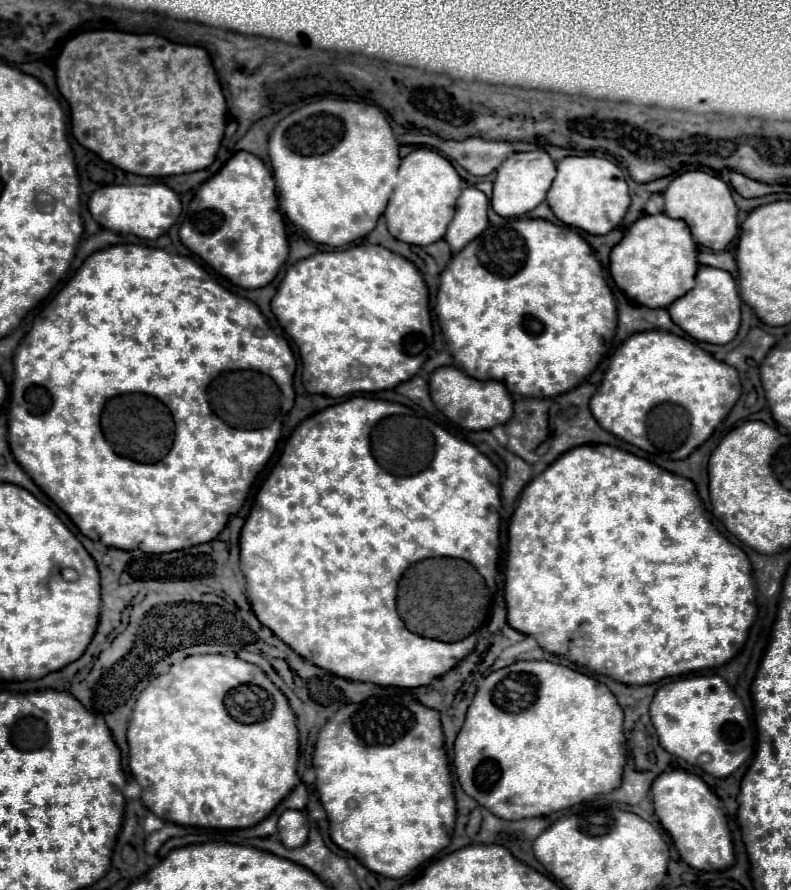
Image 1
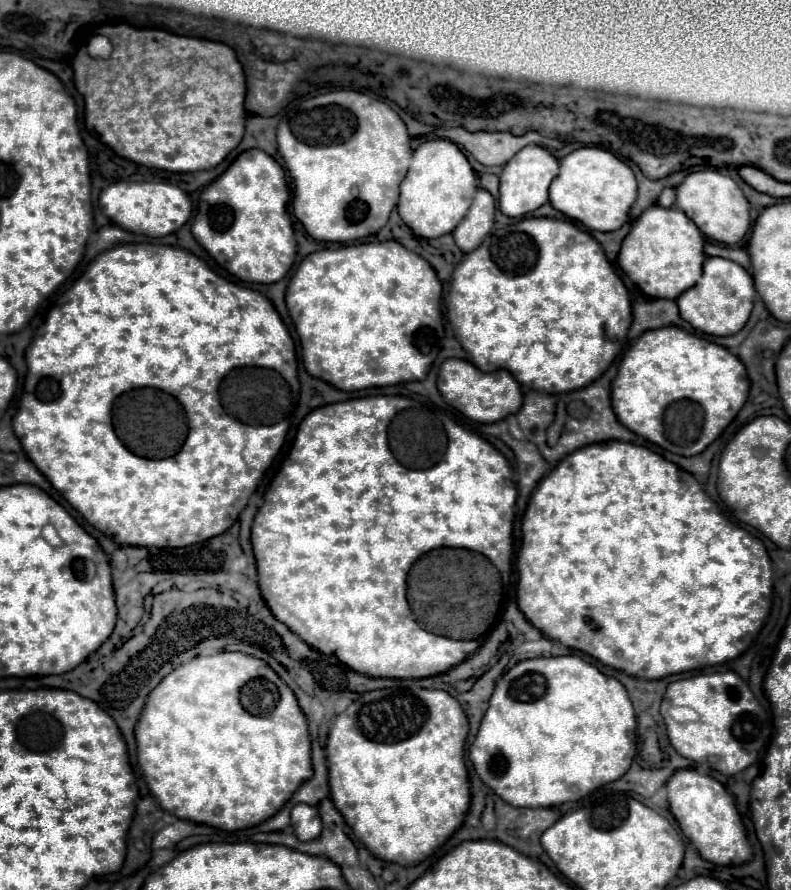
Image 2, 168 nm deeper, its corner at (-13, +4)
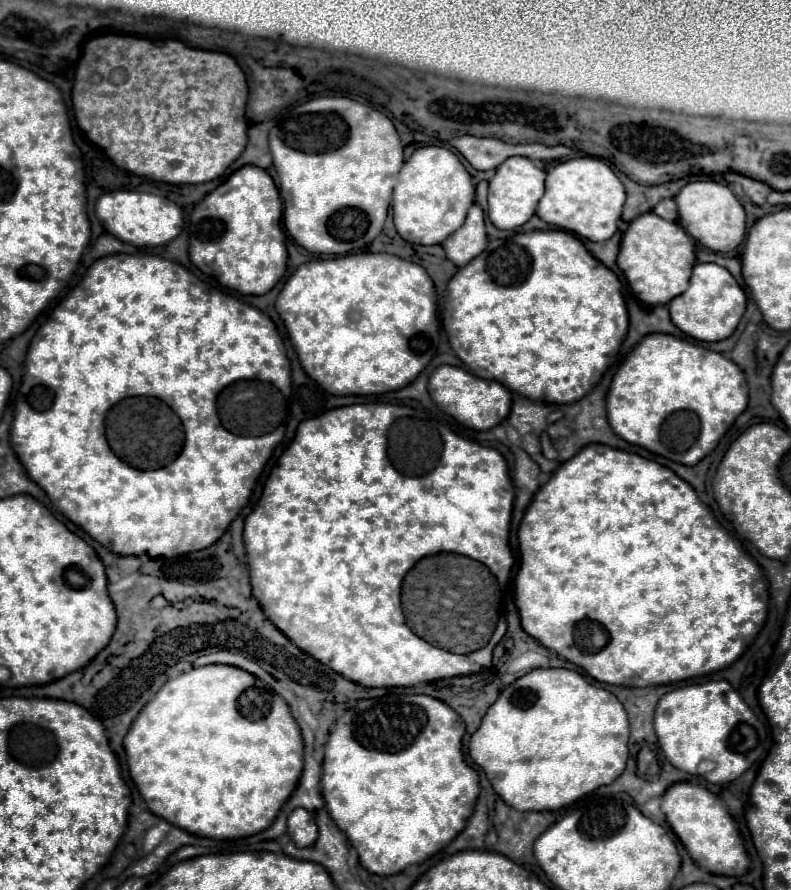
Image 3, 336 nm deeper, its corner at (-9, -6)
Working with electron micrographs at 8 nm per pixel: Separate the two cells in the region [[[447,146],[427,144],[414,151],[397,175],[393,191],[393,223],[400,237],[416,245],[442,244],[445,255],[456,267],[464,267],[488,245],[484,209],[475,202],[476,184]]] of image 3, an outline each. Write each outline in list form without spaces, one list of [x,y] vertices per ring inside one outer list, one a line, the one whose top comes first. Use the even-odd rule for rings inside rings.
[[[427,144],[414,151],[409,161],[403,163],[403,169],[397,175],[397,185],[393,191],[393,223],[400,237],[408,243],[416,245],[440,245],[447,236],[459,229],[460,224],[464,223],[469,208],[475,202],[476,184],[472,176],[465,169],[465,165],[459,160],[453,151],[447,146]]]
[[[476,202],[469,208],[459,229],[444,239],[442,247],[445,255],[457,268],[467,265],[487,247],[489,238],[485,219],[484,209]]]

